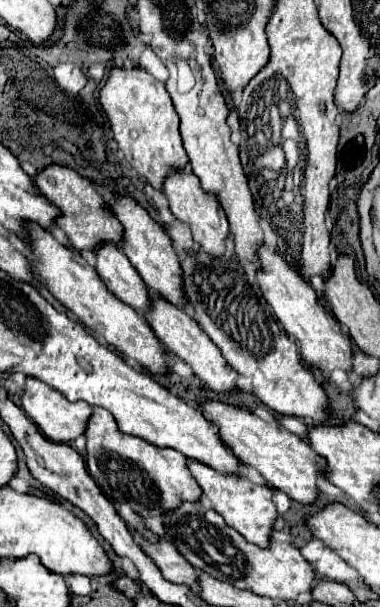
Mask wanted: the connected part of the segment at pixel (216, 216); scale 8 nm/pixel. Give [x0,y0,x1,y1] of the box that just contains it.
[164,169,228,257]

